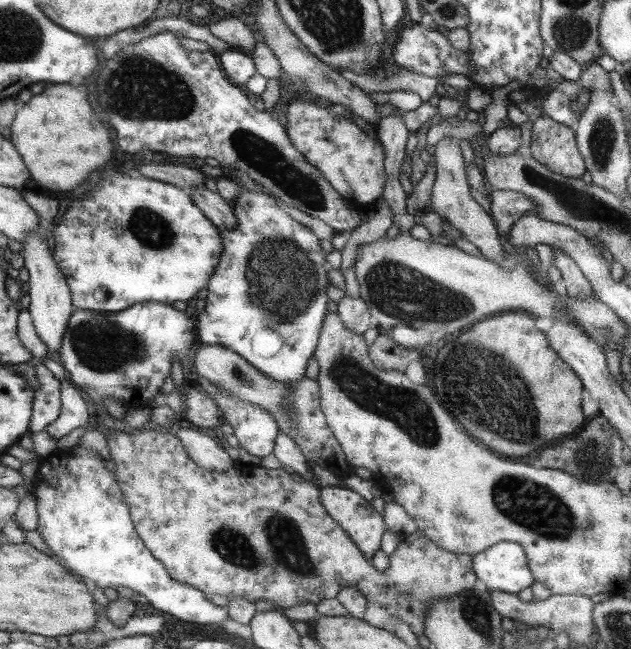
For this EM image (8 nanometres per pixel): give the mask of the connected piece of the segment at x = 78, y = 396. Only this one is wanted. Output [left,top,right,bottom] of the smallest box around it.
[45,377,88,441]

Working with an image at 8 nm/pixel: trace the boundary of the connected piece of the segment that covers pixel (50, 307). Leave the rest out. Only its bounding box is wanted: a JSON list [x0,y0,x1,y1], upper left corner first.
[22,232,75,357]

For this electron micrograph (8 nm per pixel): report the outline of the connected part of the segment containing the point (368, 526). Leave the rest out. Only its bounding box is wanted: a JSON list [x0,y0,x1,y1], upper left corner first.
[319,486,383,560]

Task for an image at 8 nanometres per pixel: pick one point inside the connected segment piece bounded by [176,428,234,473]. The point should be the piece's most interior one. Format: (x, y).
(207, 454)

